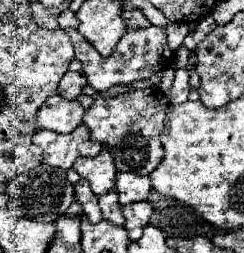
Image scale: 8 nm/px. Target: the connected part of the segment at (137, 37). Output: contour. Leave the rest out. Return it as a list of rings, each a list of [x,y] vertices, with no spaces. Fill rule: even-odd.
[[[150,26],[150,28],[128,28],[124,32],[124,36],[120,38],[118,46],[114,48],[114,52],[110,56],[100,56],[96,52],[96,48],[82,36],[76,32],[76,28],[66,30],[66,34],[70,36],[70,42],[74,46],[76,52],[76,60],[82,64],[82,70],[88,78],[88,84],[96,90],[96,92],[106,92],[112,86],[128,86],[136,80],[148,80],[150,76],[170,68],[172,64],[172,56],[174,52],[168,46],[166,40],[166,32],[162,28]]]

